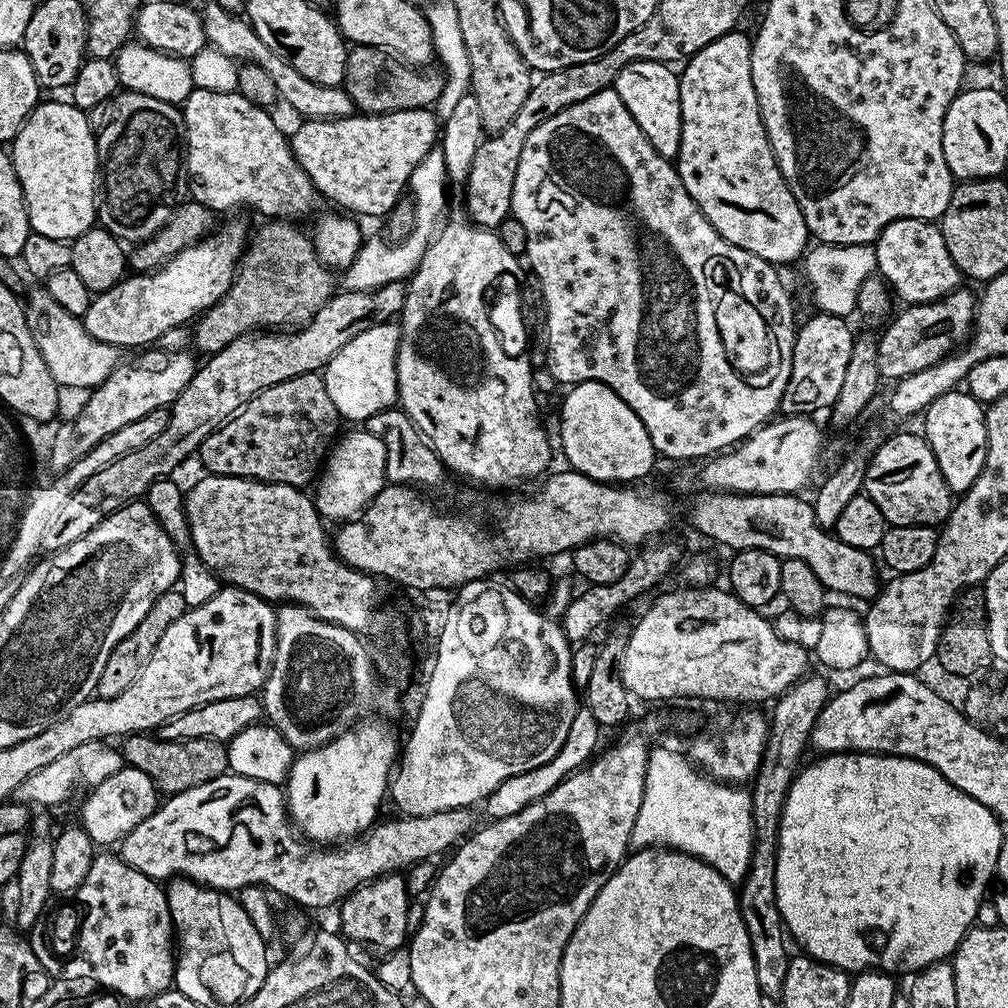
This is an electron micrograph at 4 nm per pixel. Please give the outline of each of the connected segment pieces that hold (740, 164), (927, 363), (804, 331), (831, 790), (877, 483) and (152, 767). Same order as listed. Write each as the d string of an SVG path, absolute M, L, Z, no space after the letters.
M740 30L727 32L710 42L710 46L688 57L683 68L684 72L679 73L682 138L680 155L675 157L674 163L690 198L726 242L773 266L798 259L809 247L809 230L802 218L802 210L776 164L764 129L752 77L752 40L744 37Z
M961 286L955 292L948 292L941 300L931 300L925 304L905 307L903 309L905 312L898 314L896 312L891 317L892 325L878 336L877 343L877 369L885 381L899 382L906 376L913 376L916 372L926 370L940 360L953 355L969 339L978 311L978 296L977 293L967 292L966 288Z
M817 311L815 315L810 317L801 328L799 325L798 331L794 336L791 355L792 369L778 409L779 415L784 418L789 416L811 417L816 414L812 412L820 412L823 408L824 411L831 409L838 398L843 385L843 377L845 377L850 357L852 357L852 348L856 336L847 324L849 321L845 317L830 315L821 311Z
M829 752L813 764L805 763L792 777L792 784L784 794L784 807L776 837L776 908L784 919L787 935L801 944L812 959L829 964L842 972L859 974L879 970L885 974L912 972L919 974L934 964L956 955L956 947L964 933L976 924L978 906L996 874L996 863L1002 842L1006 838L1001 821L982 802L958 790L934 766L911 760L905 756L886 756L883 752Z
M900 432L897 436L889 435L876 449L868 469L865 472L863 491L872 499L872 504L882 515L885 521L892 526L910 526L911 524L939 525L948 519L953 507L954 496L948 491L942 472L938 470L938 462L932 453L932 447L923 435L912 432Z
M133 734L127 737L123 744L122 753L125 761L131 767L150 774L150 778L156 781L157 789L164 794L202 786L202 782L210 782L229 771L228 749L215 738L162 740L150 734Z

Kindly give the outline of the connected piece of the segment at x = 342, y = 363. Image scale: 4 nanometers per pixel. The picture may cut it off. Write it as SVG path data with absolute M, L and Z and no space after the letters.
M399 323L376 324L350 338L350 342L346 342L346 346L342 346L342 350L338 350L338 354L324 365L322 375L326 394L330 394L330 402L334 402L345 421L366 422L374 414L389 411L397 403L396 354L399 342Z

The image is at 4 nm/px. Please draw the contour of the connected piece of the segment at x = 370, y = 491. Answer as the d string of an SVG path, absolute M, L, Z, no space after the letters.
M361 430L352 432L349 436L341 435L323 465L322 475L318 480L320 489L314 492L316 511L321 517L328 519L329 516L335 522L347 522L359 517L386 486L388 453L380 437L370 431Z

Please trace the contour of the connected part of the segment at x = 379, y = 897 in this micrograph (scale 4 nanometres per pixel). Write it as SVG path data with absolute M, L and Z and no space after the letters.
M400 874L381 876L367 884L361 884L339 901L339 931L349 941L369 944L380 952L396 952L400 947L400 951L405 947L410 936L410 924L408 928L408 888L402 877Z

